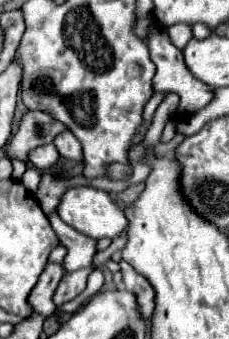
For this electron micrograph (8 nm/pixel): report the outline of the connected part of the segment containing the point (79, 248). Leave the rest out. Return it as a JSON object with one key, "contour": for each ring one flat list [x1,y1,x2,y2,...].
{"contour":[[57,212,49,214,49,222,59,238,59,242,67,248,67,256,63,260,63,266,67,272,75,272,79,268,93,268,93,256,95,256,95,240,89,240,85,234,77,232,69,224,65,224]]}

